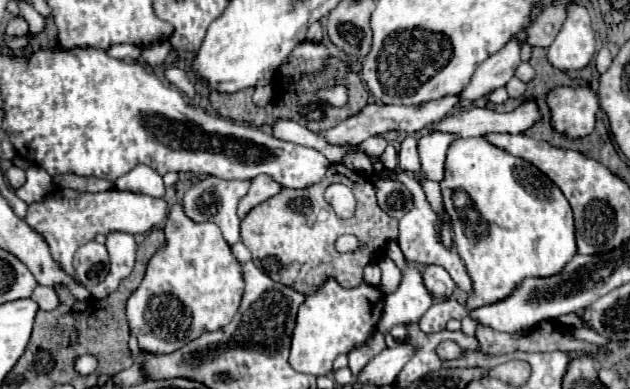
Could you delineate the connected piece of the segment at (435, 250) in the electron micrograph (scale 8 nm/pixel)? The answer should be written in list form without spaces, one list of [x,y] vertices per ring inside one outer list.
[[[397,172],[395,176],[389,176],[389,178],[403,182],[403,184],[411,190],[411,194],[413,194],[413,208],[399,220],[399,240],[397,240],[397,242],[399,242],[399,248],[403,250],[403,254],[405,254],[405,260],[409,260],[409,262],[421,262],[421,264],[439,264],[439,266],[443,266],[443,268],[451,274],[451,278],[455,280],[455,284],[457,284],[461,290],[471,292],[473,284],[471,284],[471,280],[469,280],[469,274],[467,274],[465,264],[461,262],[459,254],[457,254],[457,252],[449,252],[449,250],[439,242],[437,214],[433,212],[431,204],[427,202],[425,192],[423,192],[419,180],[417,180],[415,176],[405,174],[405,172]]]

